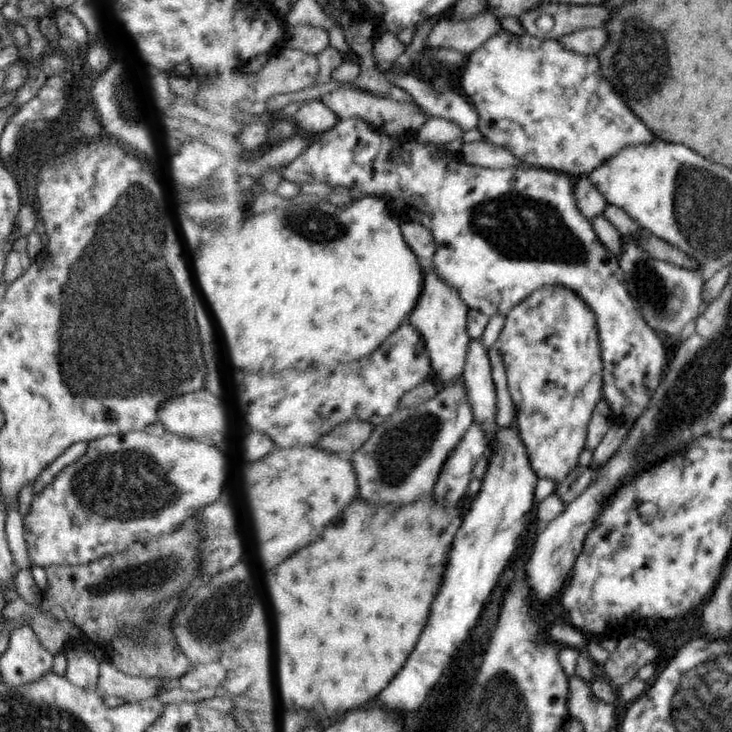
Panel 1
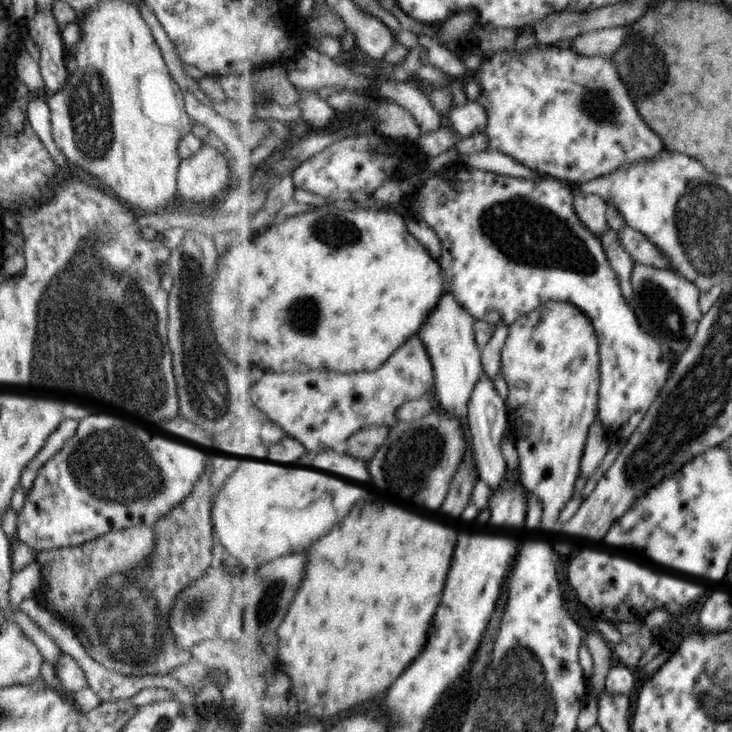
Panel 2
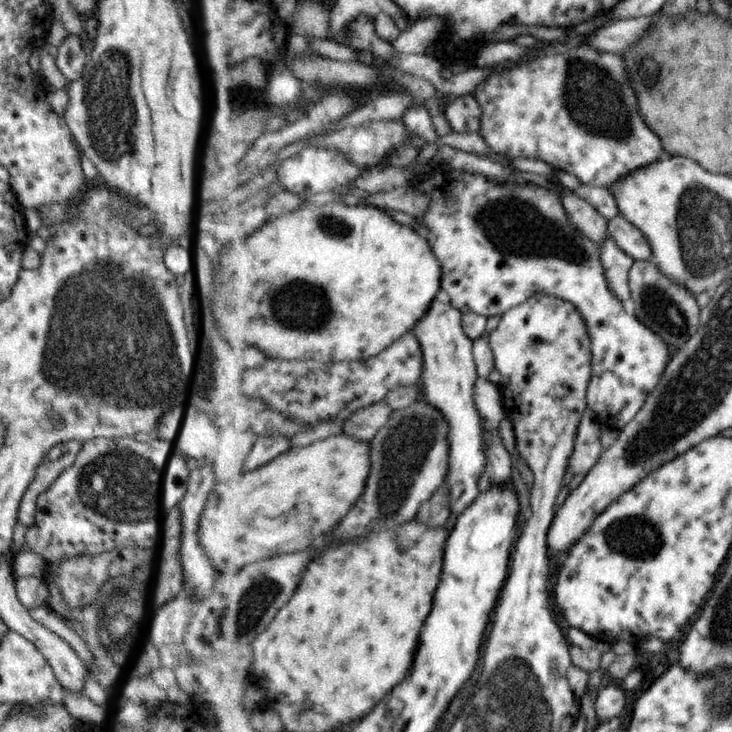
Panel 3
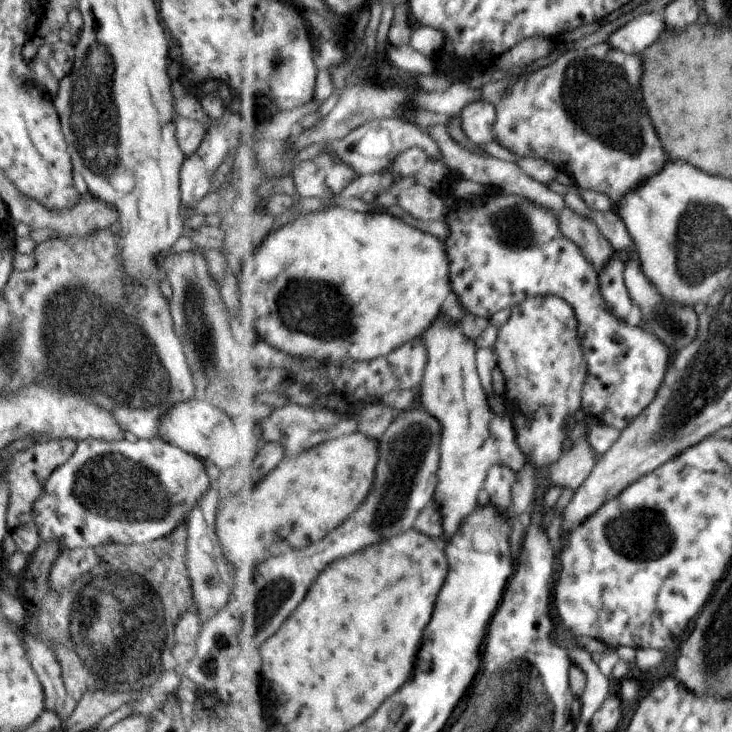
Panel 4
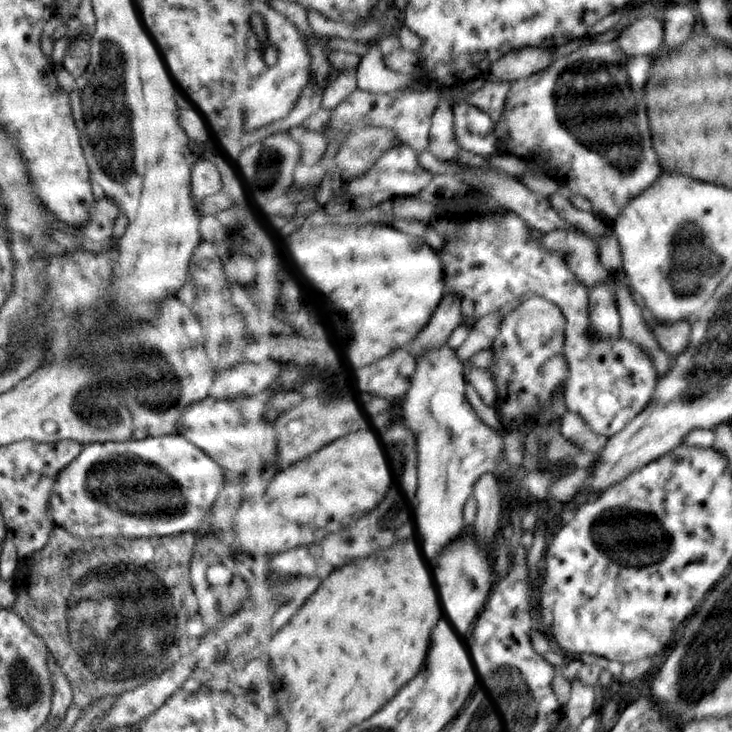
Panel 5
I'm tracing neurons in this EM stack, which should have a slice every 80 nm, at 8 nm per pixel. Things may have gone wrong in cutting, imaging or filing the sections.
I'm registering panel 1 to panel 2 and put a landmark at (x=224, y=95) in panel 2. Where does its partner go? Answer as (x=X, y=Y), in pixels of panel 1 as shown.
(x=201, y=95)

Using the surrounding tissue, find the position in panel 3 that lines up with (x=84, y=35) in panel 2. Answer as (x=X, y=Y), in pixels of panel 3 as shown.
(x=104, y=27)

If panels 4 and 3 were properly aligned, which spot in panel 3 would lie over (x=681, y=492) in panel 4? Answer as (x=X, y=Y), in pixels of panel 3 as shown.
(x=677, y=492)

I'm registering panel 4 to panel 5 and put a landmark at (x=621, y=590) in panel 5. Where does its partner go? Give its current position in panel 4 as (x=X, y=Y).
(x=632, y=584)

